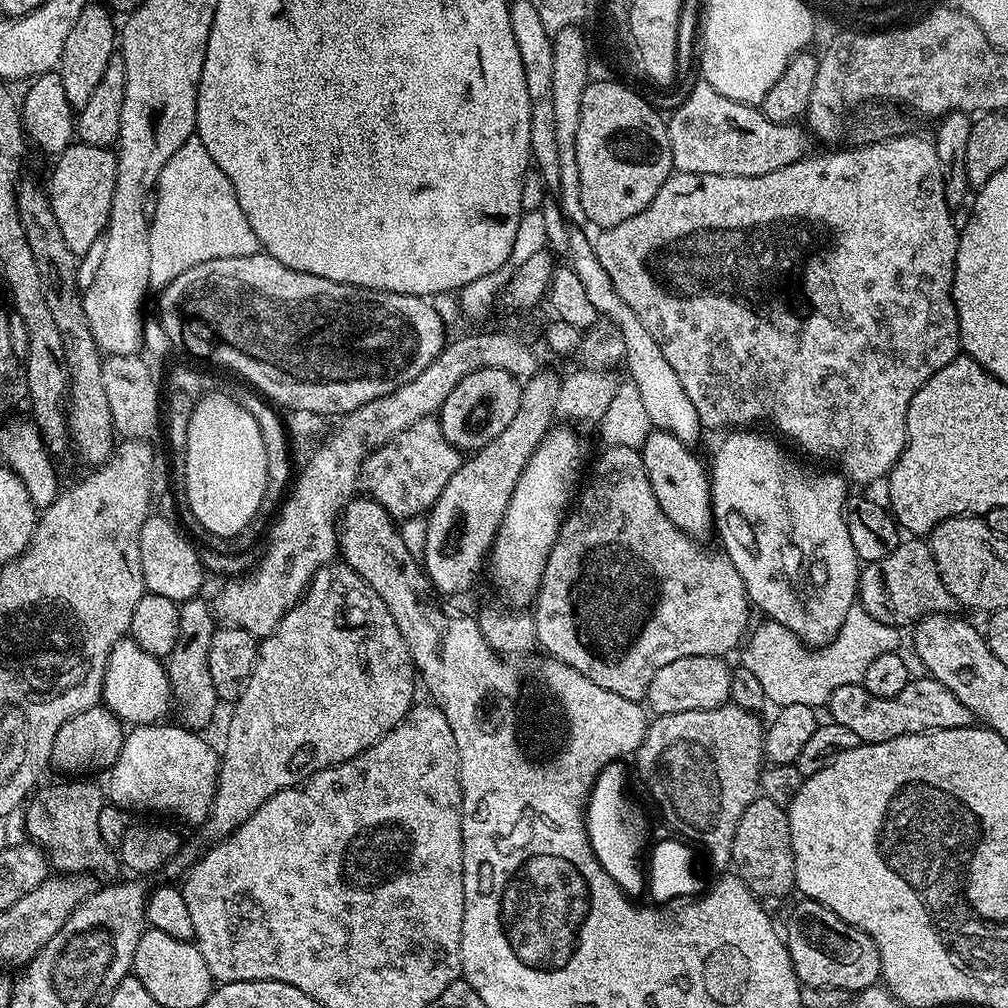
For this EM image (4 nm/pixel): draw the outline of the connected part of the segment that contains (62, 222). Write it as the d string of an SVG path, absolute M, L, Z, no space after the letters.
M73 142L55 160L52 177L46 183L48 201L66 246L70 246L74 255L80 258L108 226L110 202L114 198L114 178L118 174L116 153L112 148Z

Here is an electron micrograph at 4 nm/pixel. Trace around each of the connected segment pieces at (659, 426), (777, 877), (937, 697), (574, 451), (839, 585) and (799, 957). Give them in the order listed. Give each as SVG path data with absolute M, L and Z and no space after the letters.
M573 238L566 260L574 274L578 274L586 295L590 297L590 302L594 302L597 313L603 314L614 326L618 326L624 339L623 363L628 364L628 372L632 375L629 376L630 382L638 386L638 394L642 394L642 403L646 414L650 414L653 429L674 434L674 438L678 438L683 444L695 445L695 440L699 438L700 432L702 433L698 410L694 410L694 402L686 398L686 390L682 390L678 374L674 374L674 369L670 362L666 362L662 350L658 350L658 342L650 334L650 330L646 330L638 314L634 314L634 310L630 310L630 306L626 306L622 298L618 298L618 290L614 290L610 276L606 274L606 270L602 270L602 262L598 262L595 243L588 242L583 252L580 249L580 240Z
M757 795L756 800L746 806L746 814L742 814L738 830L734 830L731 867L740 881L758 898L784 896L795 889L794 850L785 805Z
M921 675L921 680L909 679L906 690L902 694L894 694L894 698L878 698L864 688L863 683L839 686L830 694L826 710L831 723L846 726L866 744L890 742L899 736L909 736L919 732L937 732L951 728L967 728L973 723L974 717L962 702L942 682L933 680L931 676Z
M553 427L534 450L526 470L522 470L518 478L518 486L514 486L514 494L510 494L510 502L486 561L487 567L492 567L493 580L500 582L518 610L527 609L524 607L527 604L529 607L540 593L540 579L546 570L546 558L550 558L550 550L558 538L560 525L581 483L580 467L588 456L588 448L583 438L570 428L573 427Z
M732 430L728 436L716 448L716 457L710 460L710 479L712 482L712 514L714 528L720 531L720 540L724 543L723 555L738 570L742 582L748 591L749 601L756 604L765 612L764 616L776 623L786 626L788 631L799 638L807 646L819 646L828 644L842 629L846 620L846 614L857 603L860 590L860 569L862 562L856 557L854 542L850 542L850 530L846 530L846 518L844 517L844 503L849 498L850 488L843 475L832 472L815 472L812 468L800 468L800 464L780 444L775 444L768 436L759 436L756 430Z
M797 899L788 916L786 943L801 985L809 988L837 988L858 994L881 979L880 955L874 942L862 930L850 926L834 910L816 900Z

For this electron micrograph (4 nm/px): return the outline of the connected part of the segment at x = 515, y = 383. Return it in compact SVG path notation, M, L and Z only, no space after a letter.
M474 370L474 374L466 374L440 407L438 419L440 429L447 440L456 448L471 454L476 449L494 442L502 430L518 414L521 381L515 376L506 374L506 370Z

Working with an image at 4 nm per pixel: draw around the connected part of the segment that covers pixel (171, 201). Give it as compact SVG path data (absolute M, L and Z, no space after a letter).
M193 134L185 144L174 150L170 162L162 166L162 174L154 189L154 207L150 212L148 225L150 234L150 282L149 289L165 288L178 274L186 274L190 266L198 266L202 262L210 262L214 258L242 258L252 256L261 251L258 234L254 234L254 226L246 218L242 206L238 206L238 194L234 194L234 186L226 174L222 174L222 166L210 158L210 150L202 146L199 136Z

